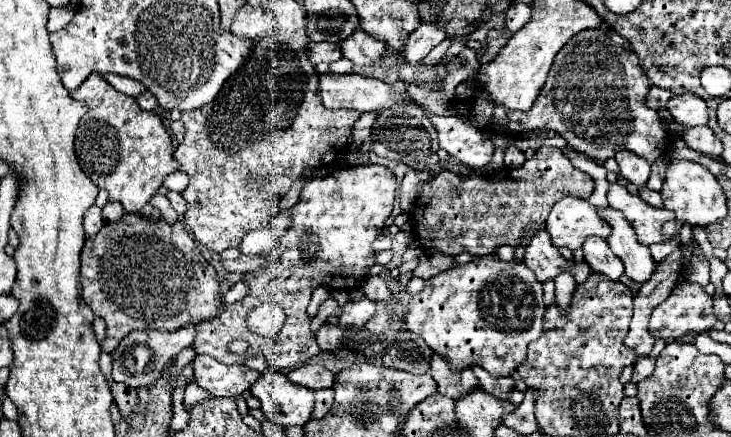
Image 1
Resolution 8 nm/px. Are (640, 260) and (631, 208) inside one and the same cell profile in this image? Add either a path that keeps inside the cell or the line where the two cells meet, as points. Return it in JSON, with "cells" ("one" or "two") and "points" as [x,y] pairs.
{"cells":"two","points":[[610,206],[625,216],[625,219],[635,230],[637,241],[641,245],[649,246]]}

